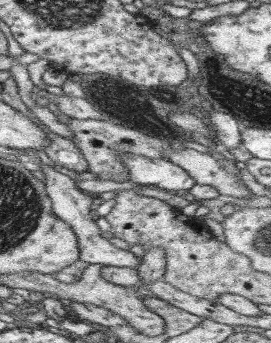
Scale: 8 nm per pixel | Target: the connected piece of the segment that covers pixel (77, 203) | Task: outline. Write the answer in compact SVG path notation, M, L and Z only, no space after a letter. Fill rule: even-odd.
M17 151L21 156L24 153L26 159L37 162L40 168L42 168L45 175L44 187L46 188L46 195L49 197L51 212L63 223L69 225L70 230L75 234L77 238L78 258L80 260L89 263L89 265L97 264L99 266L113 266L115 268L139 270L141 259L137 259L137 257L133 256L129 251L111 245L109 240L101 238L101 232L97 228L97 225L95 225L94 217L90 212L90 206L93 204L93 198L91 198L90 194L78 189L75 186L74 180L67 175L63 175L55 171L53 167L41 163L31 152Z

